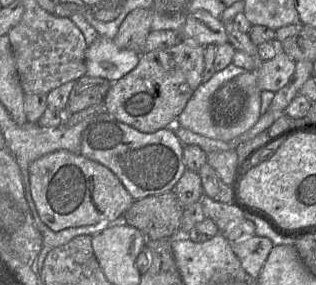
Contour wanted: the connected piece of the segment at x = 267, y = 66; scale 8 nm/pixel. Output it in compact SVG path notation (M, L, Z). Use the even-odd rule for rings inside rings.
M280 52L274 58L264 61L256 71L260 90L278 92L287 84L295 71L295 67L296 62L284 52Z

